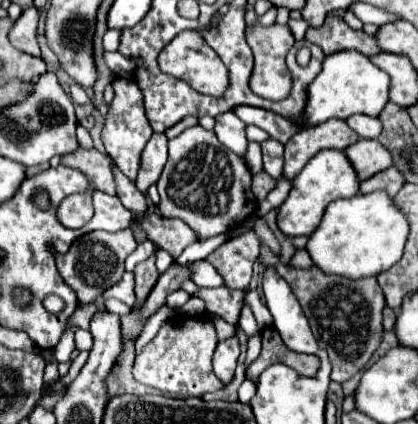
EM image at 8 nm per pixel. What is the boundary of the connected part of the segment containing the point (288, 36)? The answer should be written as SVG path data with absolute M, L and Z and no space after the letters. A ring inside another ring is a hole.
M255 20L251 26L247 26L245 30L246 41L253 56L255 56L255 66L249 78L249 88L267 100L283 100L289 96L291 90L291 78L289 78L289 70L285 66L285 56L287 52L293 48L295 44L295 36L289 28L289 24L271 24L271 26L263 26L259 20Z

